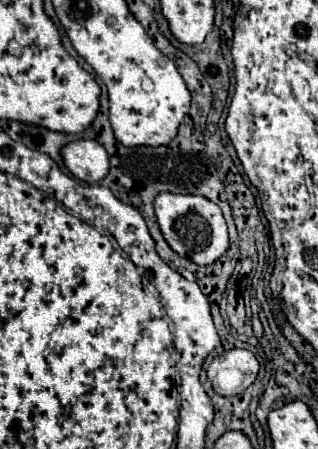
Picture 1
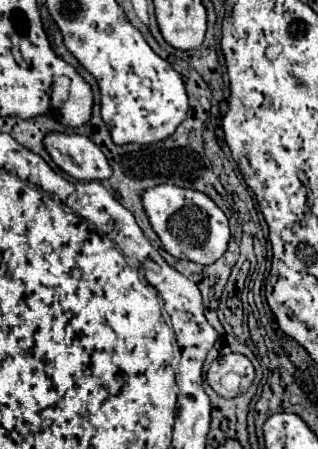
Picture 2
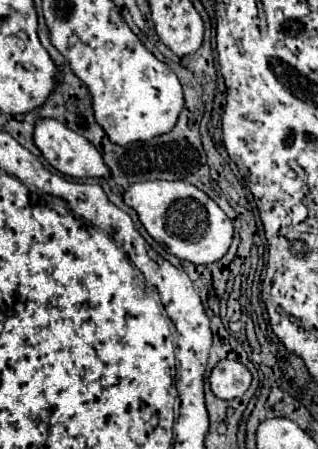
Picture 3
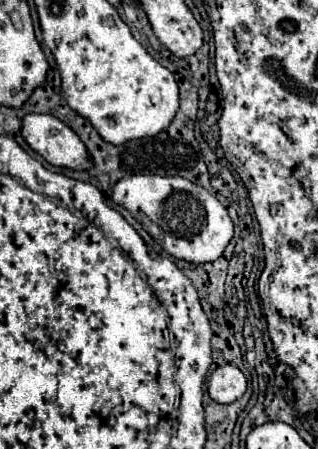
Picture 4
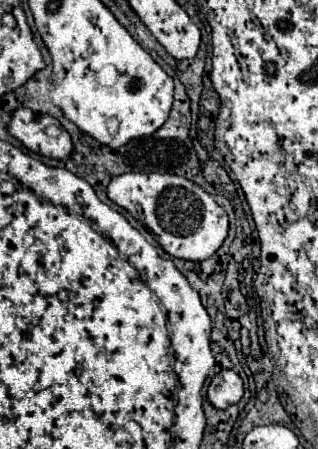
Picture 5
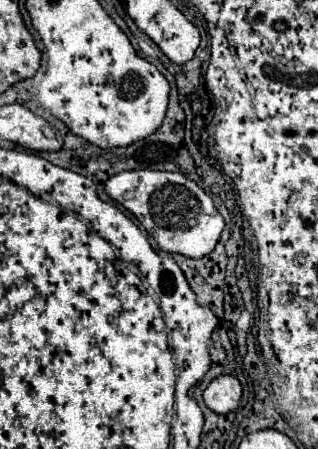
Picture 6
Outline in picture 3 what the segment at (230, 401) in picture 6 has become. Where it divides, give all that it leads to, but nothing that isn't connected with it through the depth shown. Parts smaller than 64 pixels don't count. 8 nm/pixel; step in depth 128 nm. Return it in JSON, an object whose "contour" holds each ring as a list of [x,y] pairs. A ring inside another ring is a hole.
{"contour":[[[220,360],[210,374],[210,390],[222,398],[222,400],[232,400],[242,396],[250,382],[252,382],[252,374],[250,370],[238,362],[238,360]]]}

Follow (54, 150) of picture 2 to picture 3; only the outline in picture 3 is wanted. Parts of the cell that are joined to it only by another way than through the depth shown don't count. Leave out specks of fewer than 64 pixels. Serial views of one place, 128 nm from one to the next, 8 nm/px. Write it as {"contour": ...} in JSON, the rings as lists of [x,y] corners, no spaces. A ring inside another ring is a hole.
{"contour":[[[38,120],[36,122],[36,132],[34,132],[34,142],[40,148],[42,156],[62,174],[72,176],[72,178],[108,178],[108,166],[104,164],[100,152],[96,152],[96,148],[92,148],[92,144],[88,144],[88,140],[84,140],[84,136],[76,134],[74,130],[66,128],[62,122],[58,120]]]}

